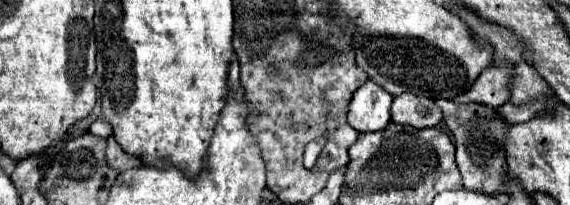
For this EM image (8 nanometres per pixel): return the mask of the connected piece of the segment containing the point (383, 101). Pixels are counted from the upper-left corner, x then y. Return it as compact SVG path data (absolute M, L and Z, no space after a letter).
M367 79L351 99L349 125L359 133L385 129L391 121L391 103L393 95Z

